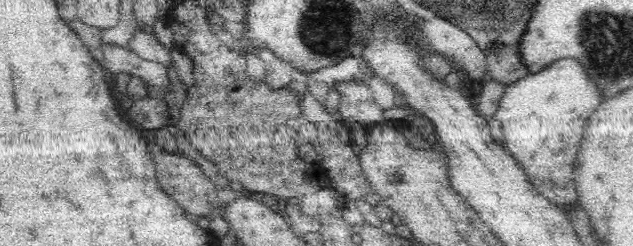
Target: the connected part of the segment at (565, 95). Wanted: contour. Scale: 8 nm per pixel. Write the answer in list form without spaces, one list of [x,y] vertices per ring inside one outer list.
[[[557,59],[543,67],[537,73],[528,73],[525,78],[519,79],[504,87],[504,93],[499,99],[499,106],[492,115],[501,125],[503,147],[513,154],[517,163],[523,168],[530,184],[549,201],[559,205],[563,211],[577,201],[573,169],[575,157],[579,151],[579,143],[583,139],[583,125],[599,105],[603,103],[603,95],[597,89],[595,81],[589,79],[585,69],[575,59]]]

